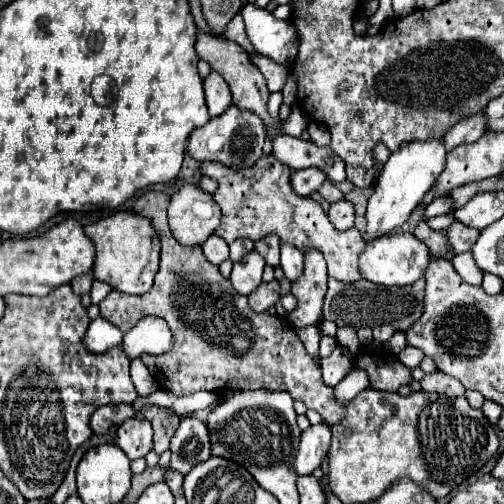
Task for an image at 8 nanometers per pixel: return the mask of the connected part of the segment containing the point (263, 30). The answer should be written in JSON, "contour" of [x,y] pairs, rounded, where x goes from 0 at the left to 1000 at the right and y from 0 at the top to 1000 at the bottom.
{"contour":[[[488,8],[480,16],[488,71],[508,107],[532,111],[548,127],[571,131],[587,115],[591,71],[571,40],[548,40],[532,20]]]}

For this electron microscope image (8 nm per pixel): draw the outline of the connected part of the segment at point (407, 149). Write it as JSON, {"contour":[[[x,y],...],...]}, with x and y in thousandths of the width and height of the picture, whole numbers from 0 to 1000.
{"contour":[[[845,278],[802,286],[790,302],[778,302],[762,325],[758,349],[746,357],[746,377],[730,397],[726,417],[726,472],[738,480],[762,464],[774,464],[786,448],[798,448],[813,425],[837,401],[837,389],[865,361],[885,325],[885,298],[877,278]]]}

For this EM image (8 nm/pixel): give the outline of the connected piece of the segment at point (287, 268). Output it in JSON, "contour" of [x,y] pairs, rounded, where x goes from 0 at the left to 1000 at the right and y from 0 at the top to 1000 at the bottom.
{"contour":[[[560,484],[556,488],[556,528],[563,536],[563,548],[579,560],[587,556],[587,548],[595,548],[595,540],[603,540],[603,504],[575,484]]]}

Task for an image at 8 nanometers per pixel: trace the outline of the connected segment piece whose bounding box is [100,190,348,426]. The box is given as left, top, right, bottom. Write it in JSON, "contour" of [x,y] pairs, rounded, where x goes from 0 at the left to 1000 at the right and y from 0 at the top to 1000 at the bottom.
{"contour":[[[290,381],[270,397],[266,421],[278,429],[290,429],[302,448],[313,456],[313,468],[321,476],[321,504],[317,504],[317,536],[310,544],[306,567],[278,587],[246,583],[234,575],[222,575],[202,599],[198,599],[198,627],[210,631],[218,643],[226,643],[238,655],[258,655],[274,635],[286,627],[317,627],[333,639],[345,663],[345,690],[321,706],[282,706],[282,718],[294,726],[298,742],[310,750],[317,770],[349,782],[349,786],[377,786],[397,774],[429,778],[429,774],[567,774],[583,794],[595,794],[607,802],[607,810],[631,813],[639,833],[655,845],[671,841],[683,829],[683,817],[690,802],[671,798],[663,770],[651,766],[639,750],[639,734],[627,710],[619,710],[603,683],[583,667],[583,651],[571,635],[536,627],[532,619],[500,619],[492,607],[492,595],[460,575],[456,556],[440,552],[433,540],[433,528],[417,524],[405,504],[401,488],[361,488],[349,480],[349,472],[337,460],[333,437],[329,437],[329,413],[337,405],[337,389],[325,381]]]}

